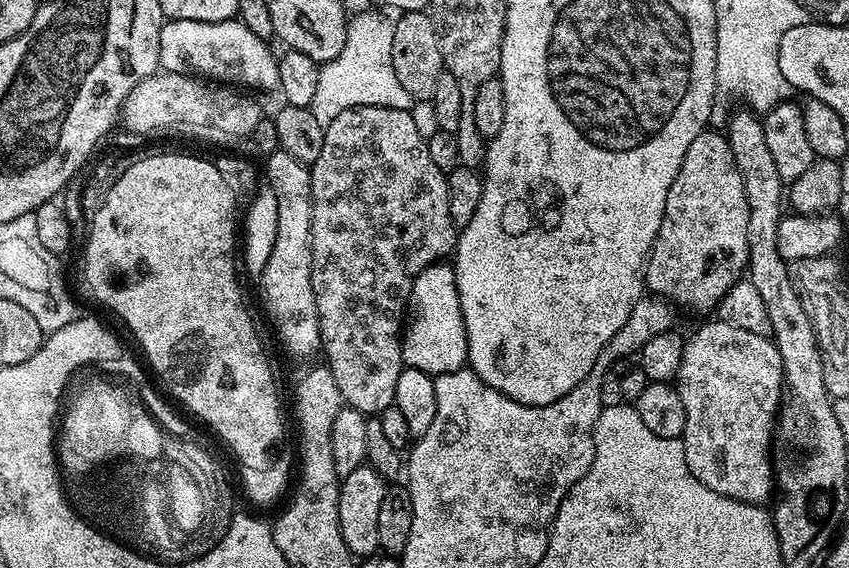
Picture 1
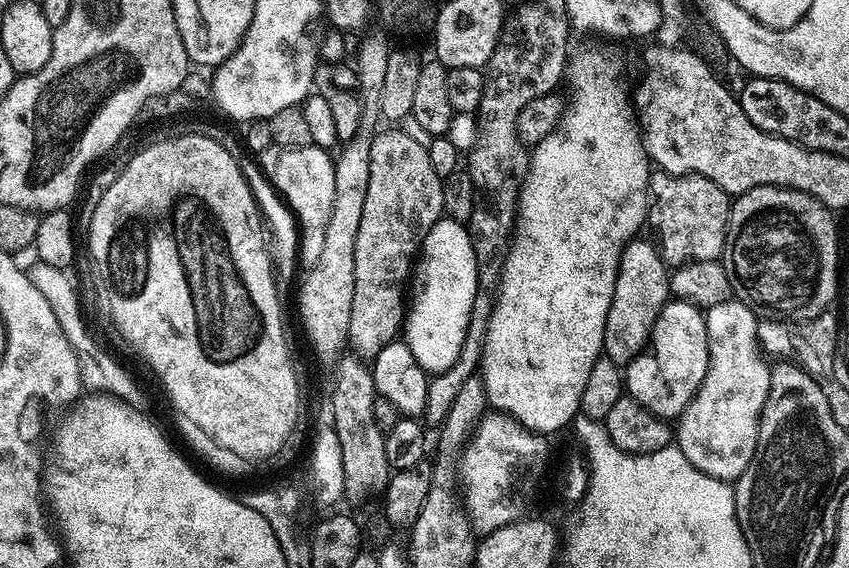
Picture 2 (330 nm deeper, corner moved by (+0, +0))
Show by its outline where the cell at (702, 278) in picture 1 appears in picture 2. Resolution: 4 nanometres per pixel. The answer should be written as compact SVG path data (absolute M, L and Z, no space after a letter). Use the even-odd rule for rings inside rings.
M659 170L648 181L650 203L647 223L656 231L655 243L669 269L675 270L695 260L720 260L728 236L730 197L710 178L692 172L689 176L672 176Z

